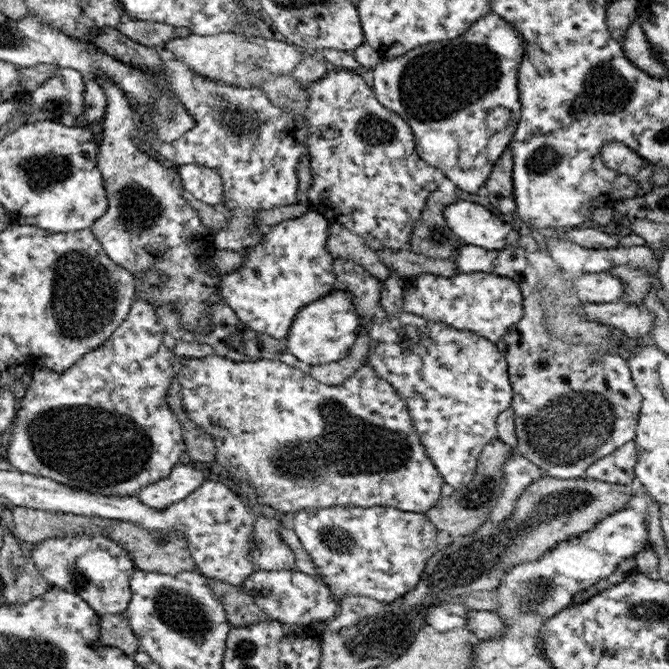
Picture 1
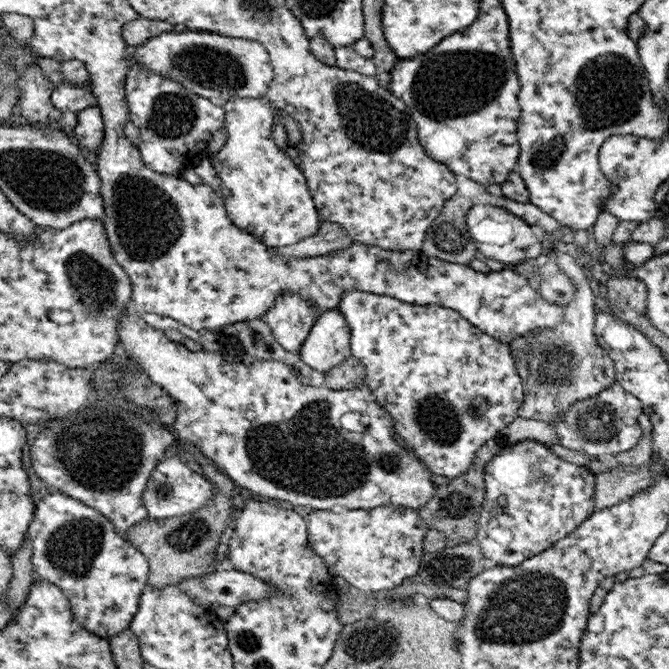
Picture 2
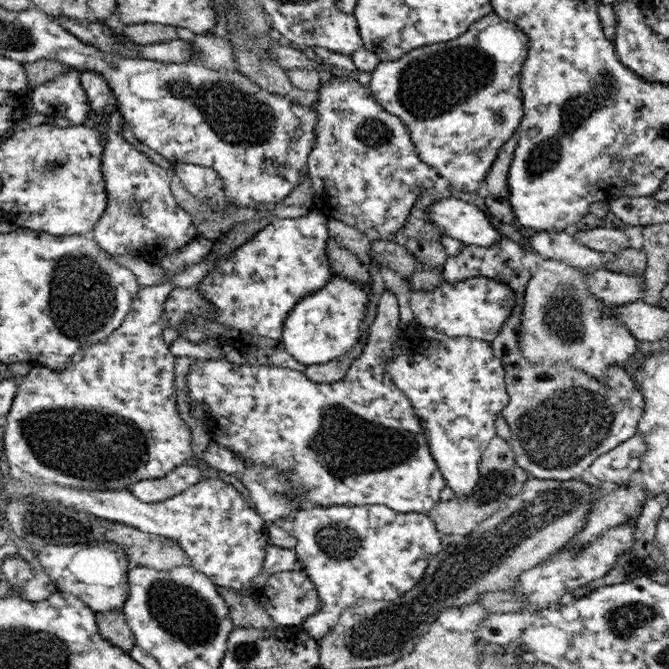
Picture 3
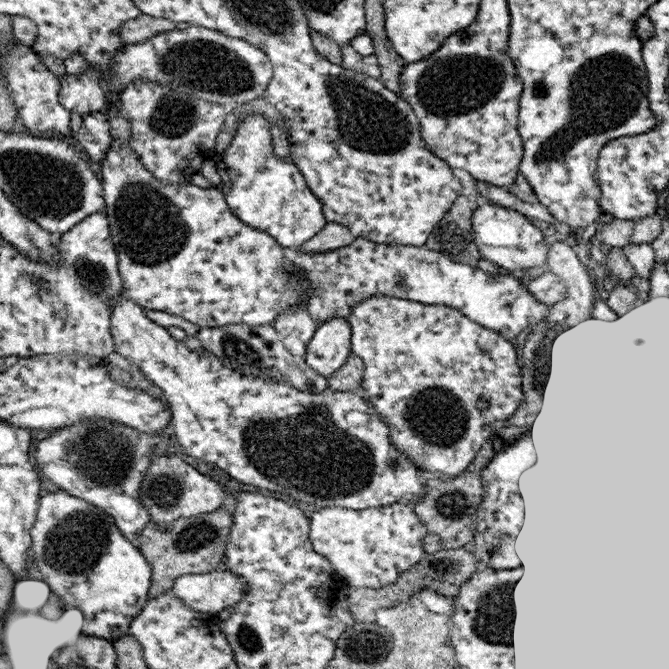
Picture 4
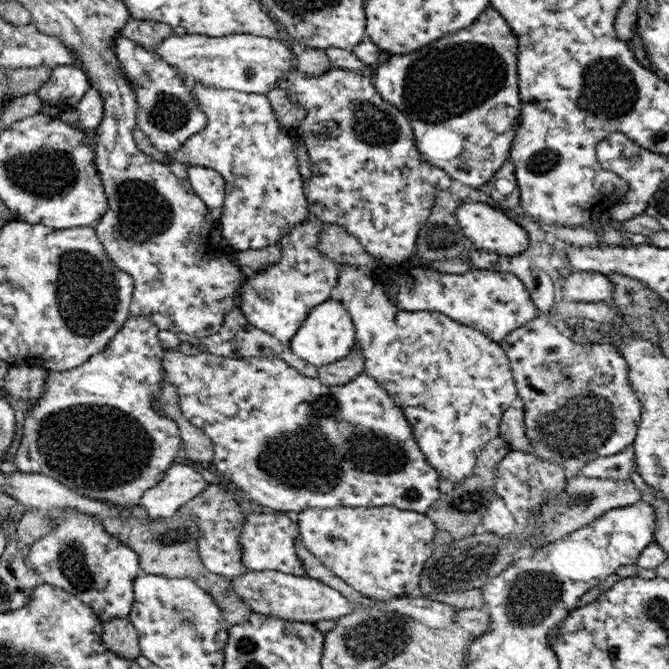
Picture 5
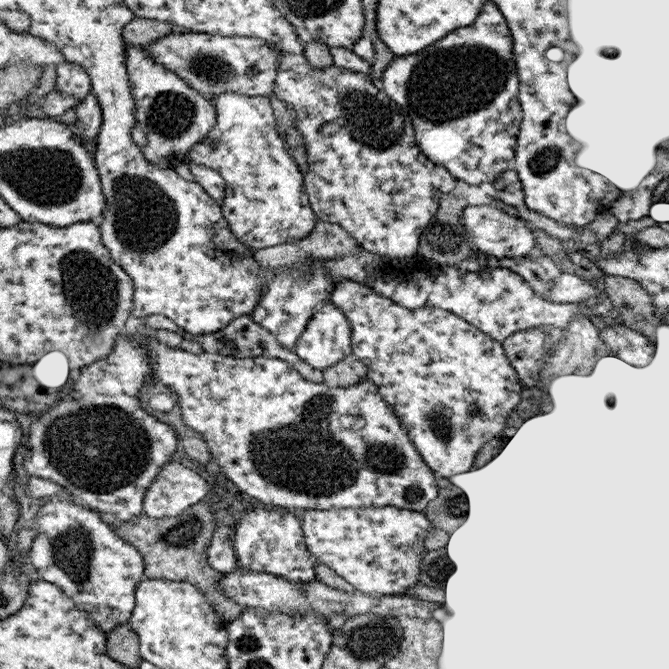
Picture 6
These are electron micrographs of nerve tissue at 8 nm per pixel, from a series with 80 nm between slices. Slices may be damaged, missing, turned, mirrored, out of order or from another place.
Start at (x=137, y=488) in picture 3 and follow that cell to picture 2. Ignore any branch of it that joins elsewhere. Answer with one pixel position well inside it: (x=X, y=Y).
(x=175, y=491)

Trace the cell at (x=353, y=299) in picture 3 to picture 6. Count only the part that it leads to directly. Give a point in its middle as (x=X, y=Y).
(x=329, y=338)

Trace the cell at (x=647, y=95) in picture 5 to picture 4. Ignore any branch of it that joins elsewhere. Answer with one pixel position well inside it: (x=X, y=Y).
(x=585, y=81)

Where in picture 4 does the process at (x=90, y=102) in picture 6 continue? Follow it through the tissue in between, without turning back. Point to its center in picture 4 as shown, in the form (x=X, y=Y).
(x=95, y=135)

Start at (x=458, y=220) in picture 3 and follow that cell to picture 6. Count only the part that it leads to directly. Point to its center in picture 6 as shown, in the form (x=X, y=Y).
(x=496, y=234)

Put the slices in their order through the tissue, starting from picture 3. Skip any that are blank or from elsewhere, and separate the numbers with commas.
3, 1, 5, 6, 2, 4

